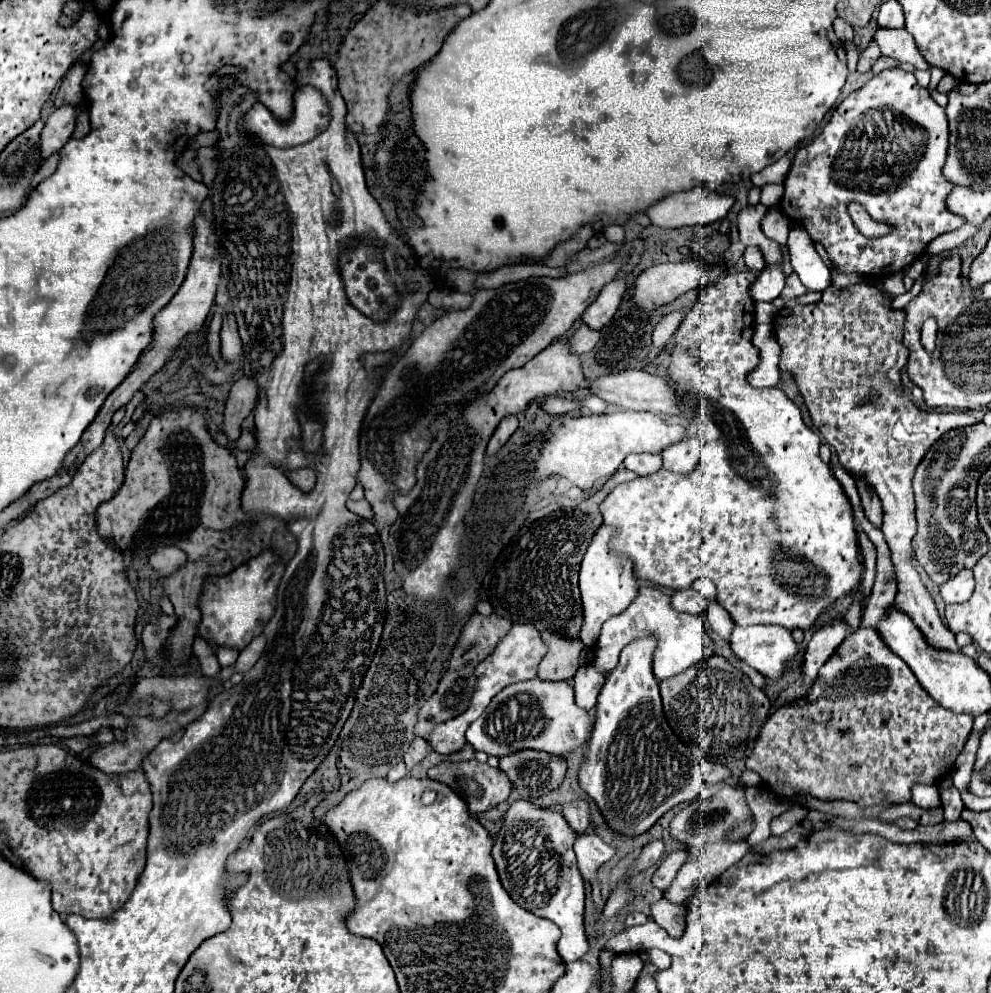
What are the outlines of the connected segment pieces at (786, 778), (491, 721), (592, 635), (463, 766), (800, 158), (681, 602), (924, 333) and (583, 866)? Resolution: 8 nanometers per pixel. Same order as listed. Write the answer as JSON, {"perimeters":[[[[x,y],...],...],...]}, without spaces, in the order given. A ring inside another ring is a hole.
{"perimeters":[[[[858,629],[854,631],[838,649],[836,653],[824,663],[824,667],[820,669],[820,675],[810,691],[808,697],[798,699],[796,703],[784,705],[780,707],[774,715],[770,715],[770,719],[764,723],[760,737],[750,753],[750,757],[746,759],[746,767],[750,771],[756,771],[764,783],[770,783],[766,787],[770,787],[770,791],[778,797],[778,799],[794,799],[794,793],[808,793],[814,795],[818,799],[824,801],[832,801],[832,799],[844,799],[844,801],[854,801],[860,807],[872,807],[872,805],[890,805],[890,803],[906,803],[910,801],[910,791],[912,785],[916,783],[926,783],[926,785],[936,785],[942,777],[946,777],[952,769],[954,769],[954,761],[960,755],[970,731],[972,731],[972,723],[974,719],[970,715],[958,715],[958,713],[950,713],[948,709],[944,709],[940,703],[936,703],[926,691],[924,687],[914,679],[914,673],[910,671],[910,667],[906,667],[906,663],[894,655],[886,643],[882,643],[882,637],[878,635],[876,629]]],[[[520,681],[492,697],[484,713],[468,727],[466,739],[476,751],[502,758],[516,749],[534,749],[564,756],[588,743],[592,721],[588,711],[574,703],[574,687],[568,681]]],[[[606,525],[600,527],[580,567],[580,593],[582,593],[582,609],[584,609],[580,639],[586,647],[592,647],[596,643],[602,623],[622,613],[638,595],[638,577],[634,575],[634,563],[630,563],[626,555],[618,555],[616,551],[610,549],[612,535],[614,535],[614,527],[606,527]]],[[[476,759],[464,761],[464,763],[440,763],[438,767],[428,769],[428,777],[434,781],[440,781],[440,783],[446,783],[452,791],[456,791],[468,803],[468,809],[472,815],[492,809],[498,803],[506,801],[506,797],[510,795],[510,789],[512,789],[508,777],[500,769],[494,769],[488,763],[480,763]]],[[[900,67],[884,69],[866,81],[860,89],[852,91],[836,107],[822,133],[798,149],[790,173],[784,181],[780,209],[790,221],[804,227],[814,241],[824,245],[834,273],[888,277],[894,271],[902,271],[902,267],[912,265],[922,255],[922,251],[928,249],[932,239],[966,223],[966,219],[954,215],[946,207],[946,197],[954,189],[954,183],[942,175],[948,139],[950,135],[944,107],[940,107],[930,97],[928,89],[920,87],[916,77]],[[850,201],[860,203],[874,221],[886,223],[890,233],[882,237],[862,237],[848,215]]],[[[682,589],[676,591],[672,595],[672,607],[676,611],[684,611],[684,613],[692,613],[692,615],[702,615],[708,609],[710,601],[706,597],[702,597],[698,591],[690,589]]],[[[927,319],[921,329],[921,343],[924,348],[933,353],[936,348],[936,337],[938,333],[938,325],[935,319]]],[[[578,835],[574,841],[574,851],[578,857],[578,869],[582,877],[590,883],[596,883],[596,871],[614,855],[614,849],[606,845],[598,835]]]]}

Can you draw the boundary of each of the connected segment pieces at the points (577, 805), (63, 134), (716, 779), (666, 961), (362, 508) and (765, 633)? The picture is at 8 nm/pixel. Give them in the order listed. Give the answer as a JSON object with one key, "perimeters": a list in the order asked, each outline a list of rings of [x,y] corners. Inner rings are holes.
{"perimeters":[[[[586,801],[562,803],[562,813],[564,813],[566,821],[572,825],[572,829],[576,833],[584,833],[586,827],[590,825],[590,811],[588,811],[588,803]]],[[[64,105],[48,117],[48,121],[42,129],[42,139],[40,139],[42,161],[46,161],[50,155],[58,153],[66,145],[66,141],[72,137],[76,111],[78,111],[78,107]]],[[[710,763],[708,773],[704,775],[706,785],[720,783],[720,781],[724,781],[724,779],[728,779],[728,777],[732,777],[732,771],[730,771],[728,767],[724,767],[724,765],[718,765],[718,763]]],[[[650,949],[650,961],[658,967],[658,969],[668,969],[670,967],[670,955],[666,955],[660,949]]],[[[360,499],[360,501],[348,501],[348,509],[350,511],[354,511],[356,515],[360,515],[360,517],[364,517],[364,519],[370,519],[372,517],[372,507],[370,507],[370,503],[366,501],[366,499]]],[[[736,625],[730,635],[730,649],[768,679],[780,679],[786,671],[784,661],[796,655],[796,643],[790,629],[776,625]]]]}

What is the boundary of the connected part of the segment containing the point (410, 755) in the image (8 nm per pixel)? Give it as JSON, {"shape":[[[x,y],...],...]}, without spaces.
{"shape":[[[414,737],[408,753],[404,755],[404,763],[406,763],[408,771],[412,771],[426,757],[426,753],[428,753],[428,745],[420,737]]]}

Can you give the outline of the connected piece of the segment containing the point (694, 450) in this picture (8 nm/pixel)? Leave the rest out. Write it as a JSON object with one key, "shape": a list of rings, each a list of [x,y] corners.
{"shape":[[[690,435],[690,437],[666,447],[666,451],[662,451],[664,467],[668,471],[682,473],[682,475],[690,473],[698,465],[700,447],[702,447],[702,439],[698,435]]]}

